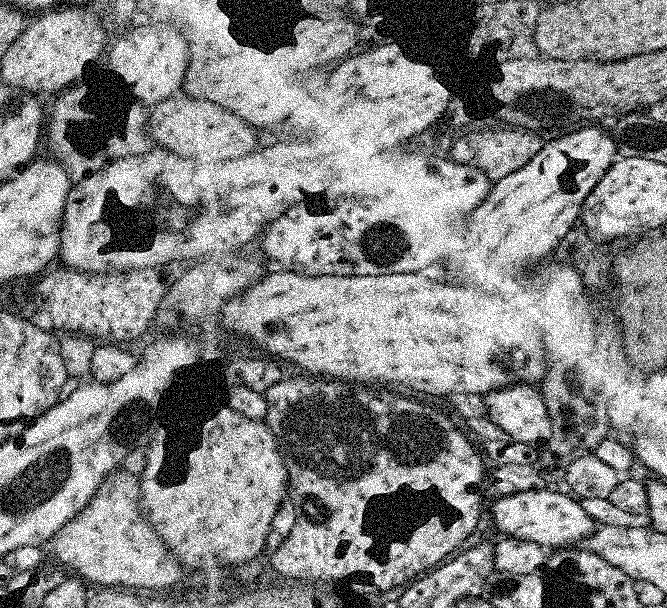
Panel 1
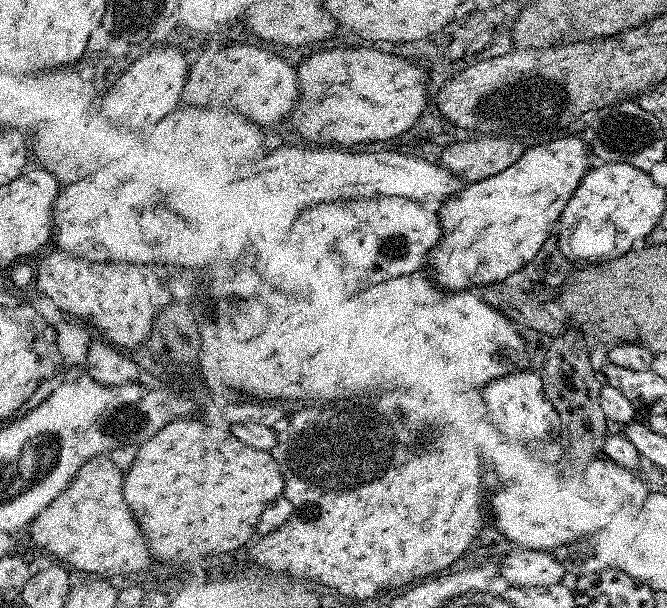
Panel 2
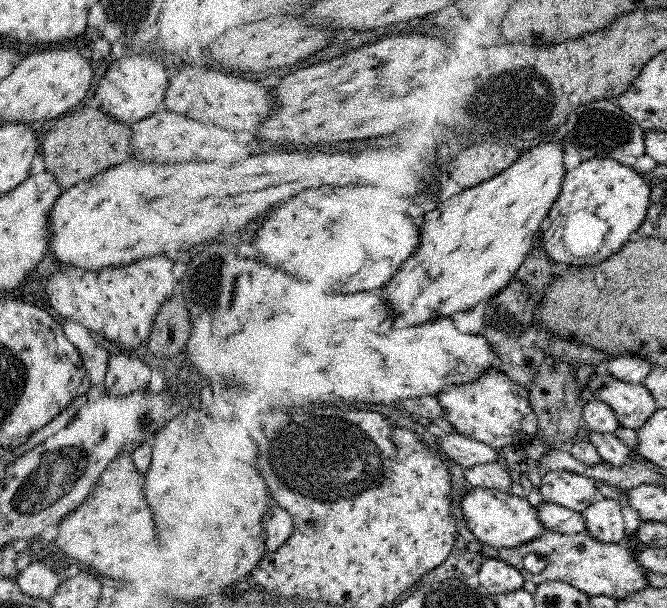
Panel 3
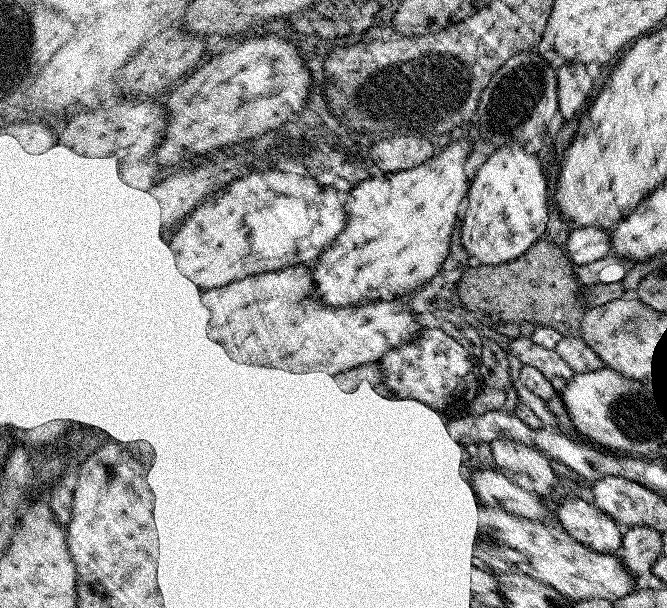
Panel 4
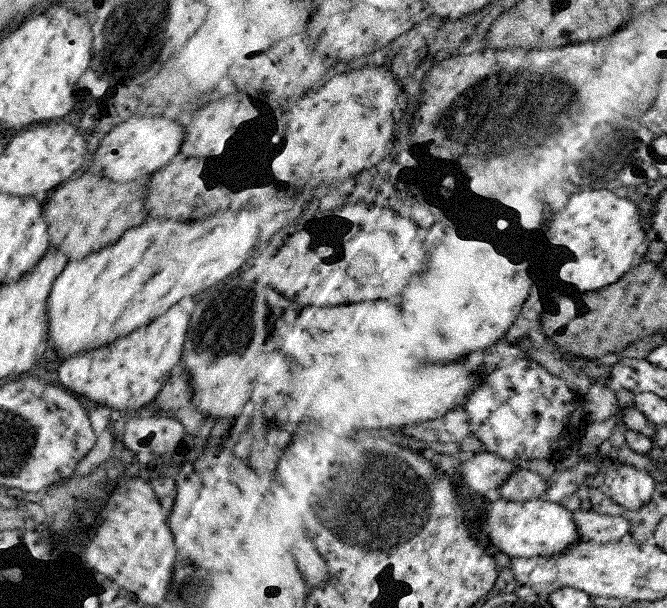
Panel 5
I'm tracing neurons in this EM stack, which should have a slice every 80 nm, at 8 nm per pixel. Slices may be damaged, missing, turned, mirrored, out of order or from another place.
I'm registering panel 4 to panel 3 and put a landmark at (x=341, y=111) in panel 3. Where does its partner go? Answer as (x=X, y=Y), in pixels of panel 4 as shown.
(x=240, y=104)

